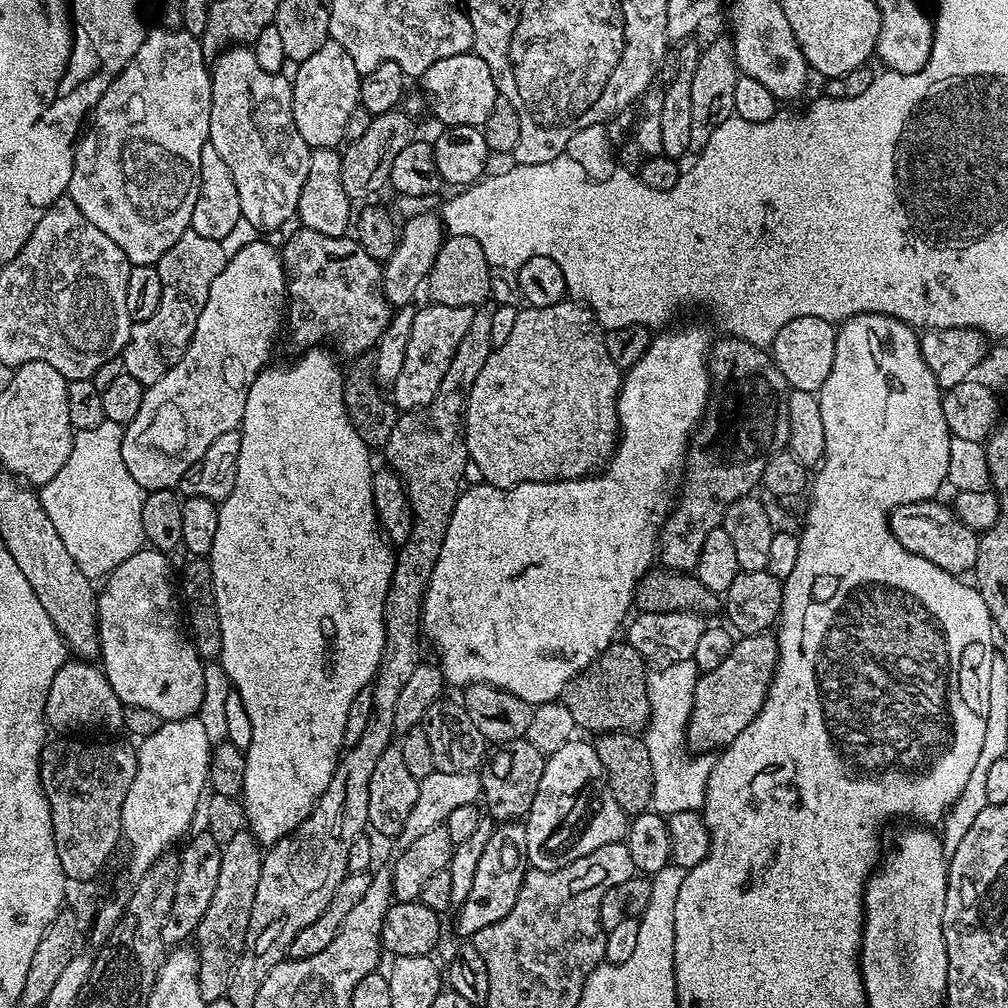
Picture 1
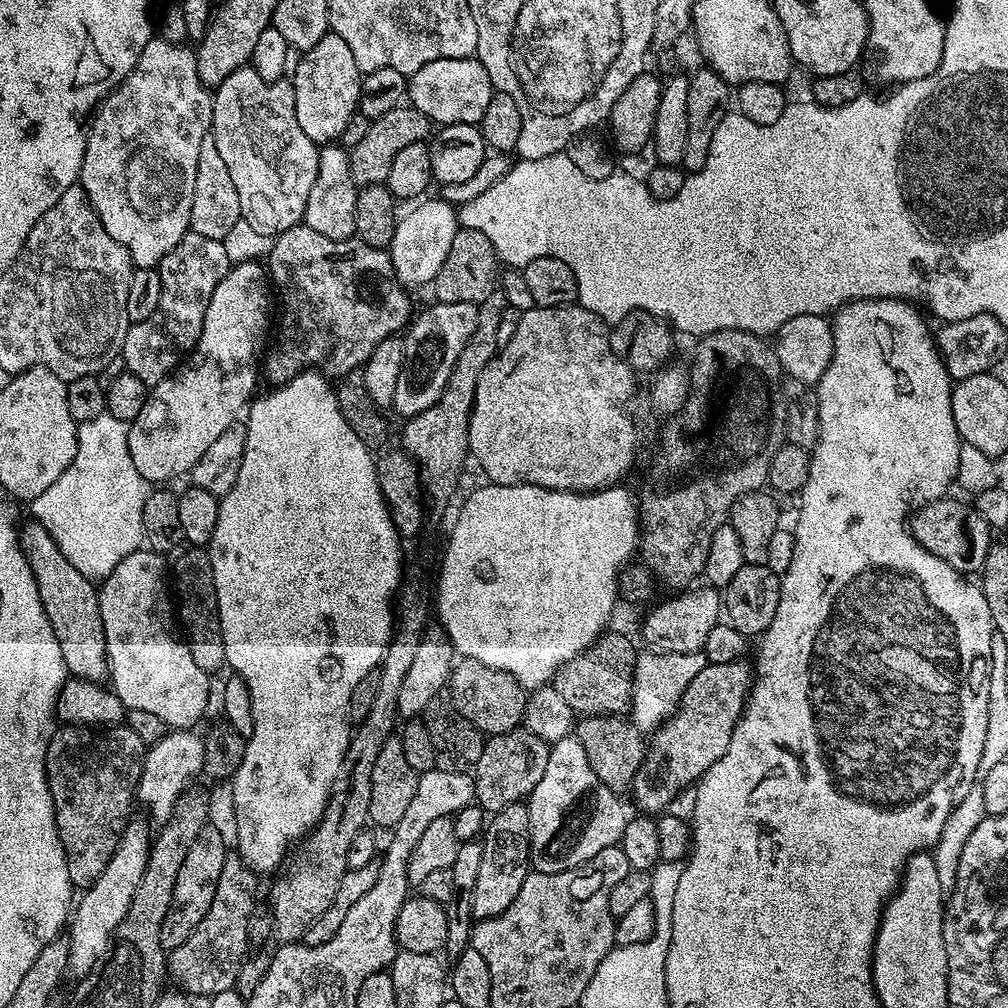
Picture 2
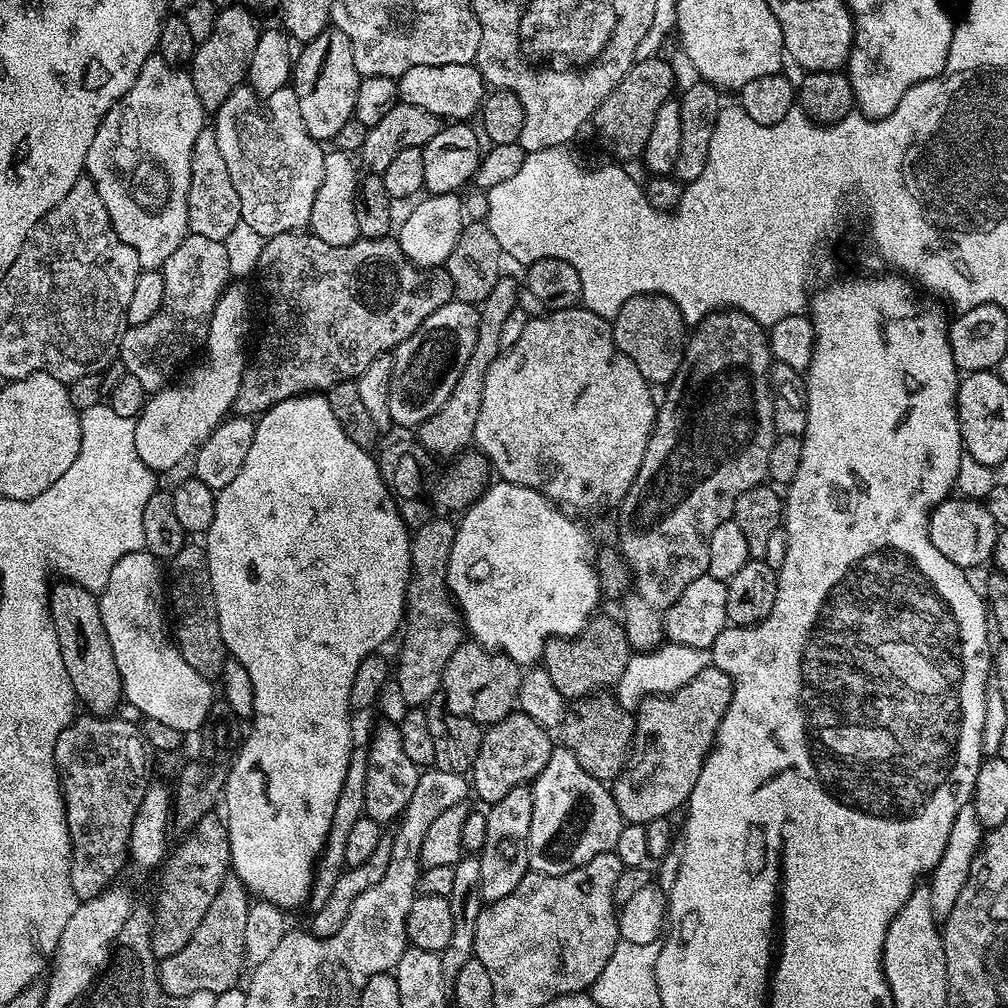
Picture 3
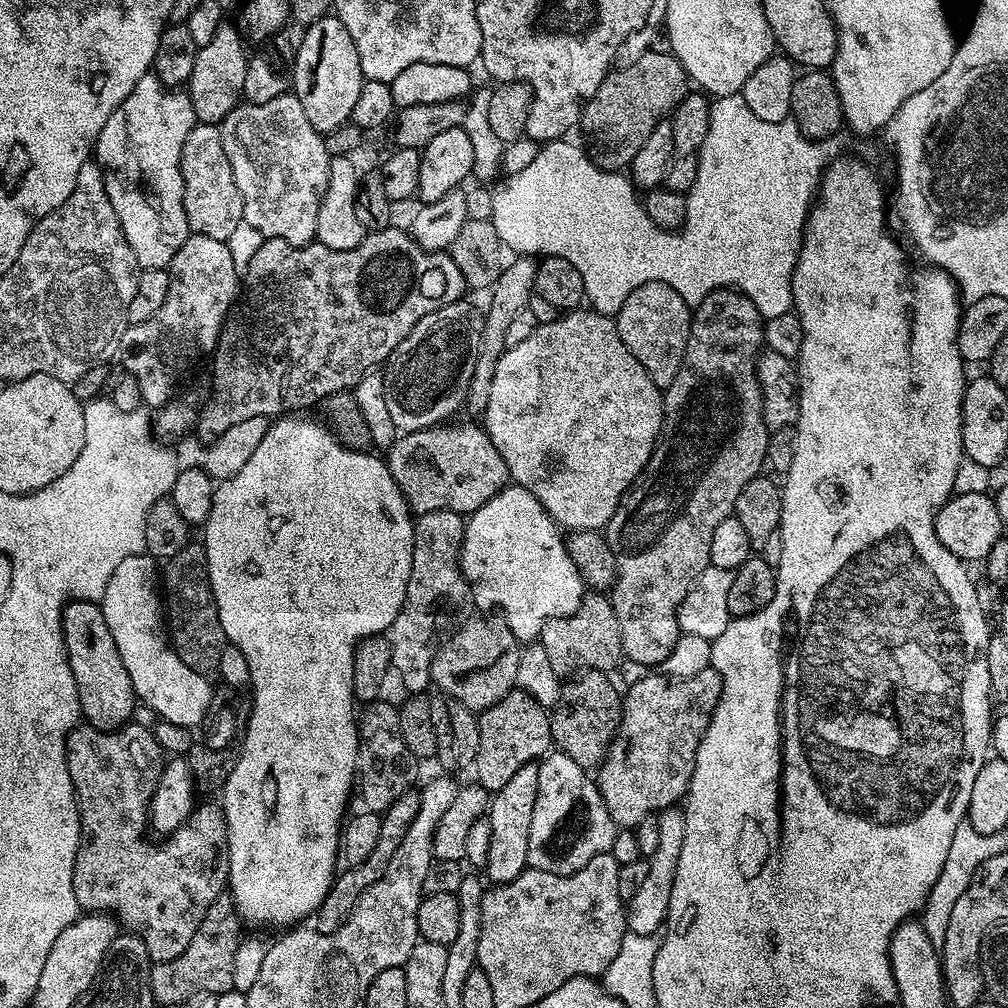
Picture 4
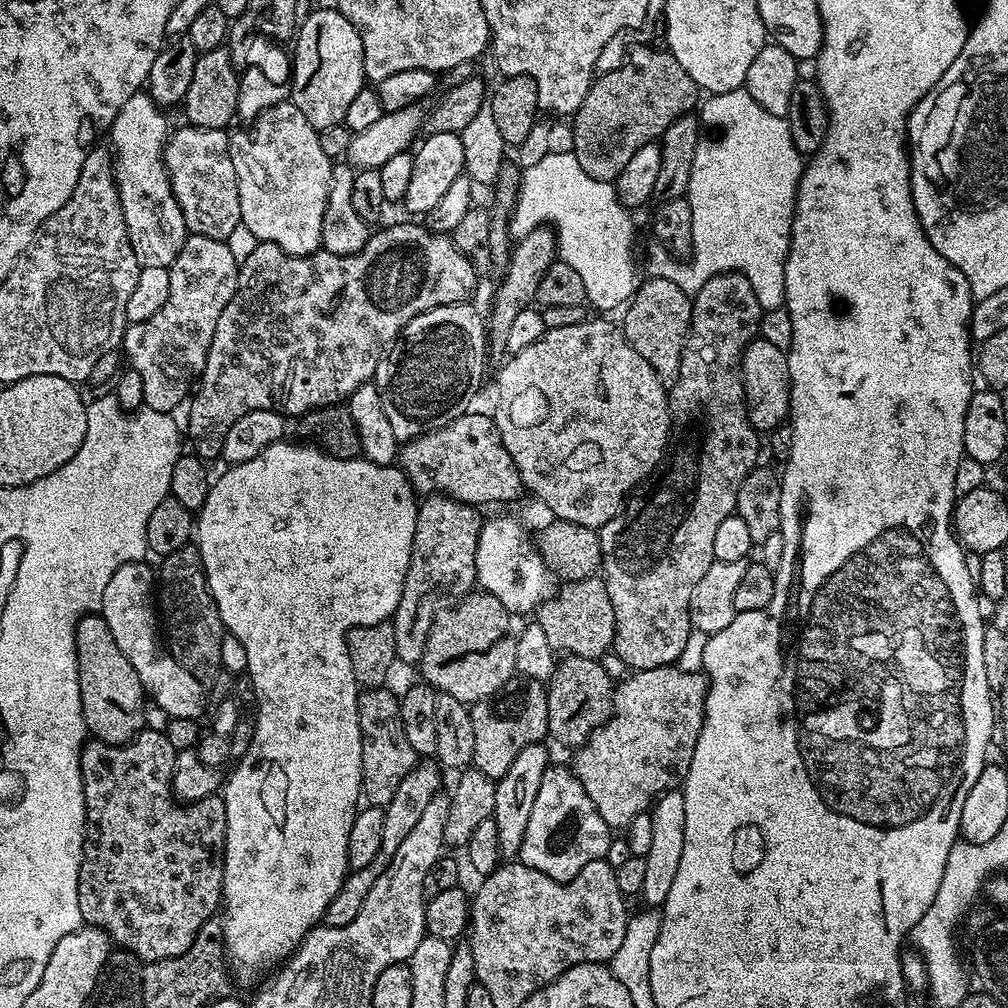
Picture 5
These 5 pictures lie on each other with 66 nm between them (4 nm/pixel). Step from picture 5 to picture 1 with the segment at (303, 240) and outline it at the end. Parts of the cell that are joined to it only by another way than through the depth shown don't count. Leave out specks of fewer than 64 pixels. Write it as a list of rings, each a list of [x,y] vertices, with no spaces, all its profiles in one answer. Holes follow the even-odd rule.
[[[248,46],[225,47],[211,61],[210,71],[212,101],[208,143],[214,146],[214,150],[218,150],[218,154],[234,174],[234,186],[238,186],[240,215],[259,230],[280,228],[288,219],[296,216],[298,198],[302,198],[302,186],[306,186],[306,174],[310,174],[312,153],[302,134],[298,134],[298,126],[294,126],[292,81],[287,75],[262,70],[262,66],[258,66],[258,58],[254,58],[251,47]]]

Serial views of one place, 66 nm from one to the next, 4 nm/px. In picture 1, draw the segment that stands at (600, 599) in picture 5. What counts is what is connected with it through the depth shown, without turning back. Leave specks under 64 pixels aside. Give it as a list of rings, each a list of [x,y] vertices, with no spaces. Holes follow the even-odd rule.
[[[614,642],[590,667],[573,678],[564,688],[562,702],[574,718],[577,729],[603,734],[606,732],[639,733],[648,723],[648,695],[646,684],[638,684],[646,676],[646,661],[626,642]]]

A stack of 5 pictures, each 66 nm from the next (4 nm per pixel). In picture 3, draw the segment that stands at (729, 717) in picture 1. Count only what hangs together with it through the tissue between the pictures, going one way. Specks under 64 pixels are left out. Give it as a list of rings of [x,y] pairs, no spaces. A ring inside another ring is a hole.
[[[710,666],[686,686],[671,694],[643,699],[635,715],[636,733],[628,763],[611,785],[610,791],[621,816],[629,824],[648,824],[654,818],[671,817],[676,807],[687,805],[688,795],[698,782],[704,759],[716,743],[716,732],[730,706],[732,680],[722,670]]]

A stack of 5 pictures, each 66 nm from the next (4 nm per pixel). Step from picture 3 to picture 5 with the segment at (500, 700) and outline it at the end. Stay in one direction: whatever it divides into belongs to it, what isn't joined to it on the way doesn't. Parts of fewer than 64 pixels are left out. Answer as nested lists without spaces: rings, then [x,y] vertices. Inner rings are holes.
[[[483,590],[473,591],[471,594],[457,599],[453,608],[445,607],[437,611],[436,619],[432,622],[432,629],[426,638],[424,653],[418,665],[423,683],[432,685],[437,693],[458,698],[462,703],[472,706],[477,702],[487,701],[494,695],[511,676],[517,675],[514,662],[518,624],[515,624],[513,613],[508,611],[498,598],[494,598]]]

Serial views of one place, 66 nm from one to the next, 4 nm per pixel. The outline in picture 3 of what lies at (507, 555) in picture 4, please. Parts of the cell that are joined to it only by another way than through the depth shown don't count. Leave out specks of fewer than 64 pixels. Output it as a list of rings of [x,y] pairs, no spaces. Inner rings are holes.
[[[492,482],[484,493],[472,503],[459,517],[454,534],[454,546],[450,546],[450,562],[448,563],[448,588],[452,591],[452,599],[460,609],[460,619],[467,635],[481,648],[489,652],[503,654],[521,666],[532,666],[543,657],[546,642],[553,638],[567,638],[577,634],[588,625],[588,621],[597,615],[596,608],[602,601],[600,579],[596,573],[595,558],[597,545],[592,545],[592,536],[584,524],[579,524],[575,515],[569,514],[560,505],[547,500],[538,490],[530,490],[526,486],[518,486],[507,482]]]

